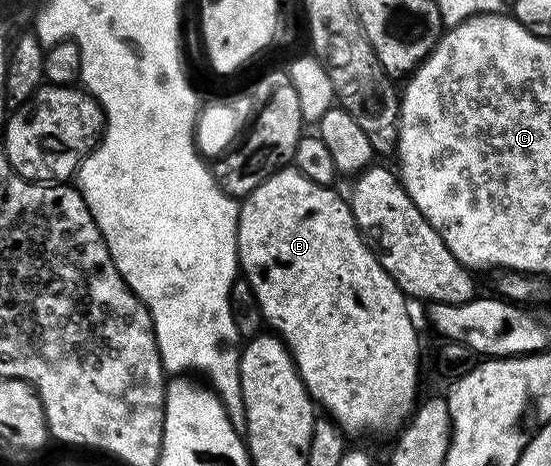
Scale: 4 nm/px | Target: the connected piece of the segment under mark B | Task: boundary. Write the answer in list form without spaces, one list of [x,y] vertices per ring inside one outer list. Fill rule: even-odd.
[[[279,169],[268,175],[249,195],[244,196],[237,217],[237,258],[243,279],[249,282],[253,295],[257,298],[257,307],[261,315],[270,323],[282,343],[289,349],[297,372],[301,375],[309,398],[318,408],[325,407],[324,414],[337,425],[346,436],[350,435],[385,435],[388,431],[396,432],[412,416],[417,399],[417,366],[421,355],[417,352],[417,331],[413,328],[413,319],[409,316],[407,296],[400,291],[397,283],[383,269],[376,254],[367,242],[357,222],[353,219],[353,208],[336,195],[333,187],[324,187],[299,173],[295,169]]]

